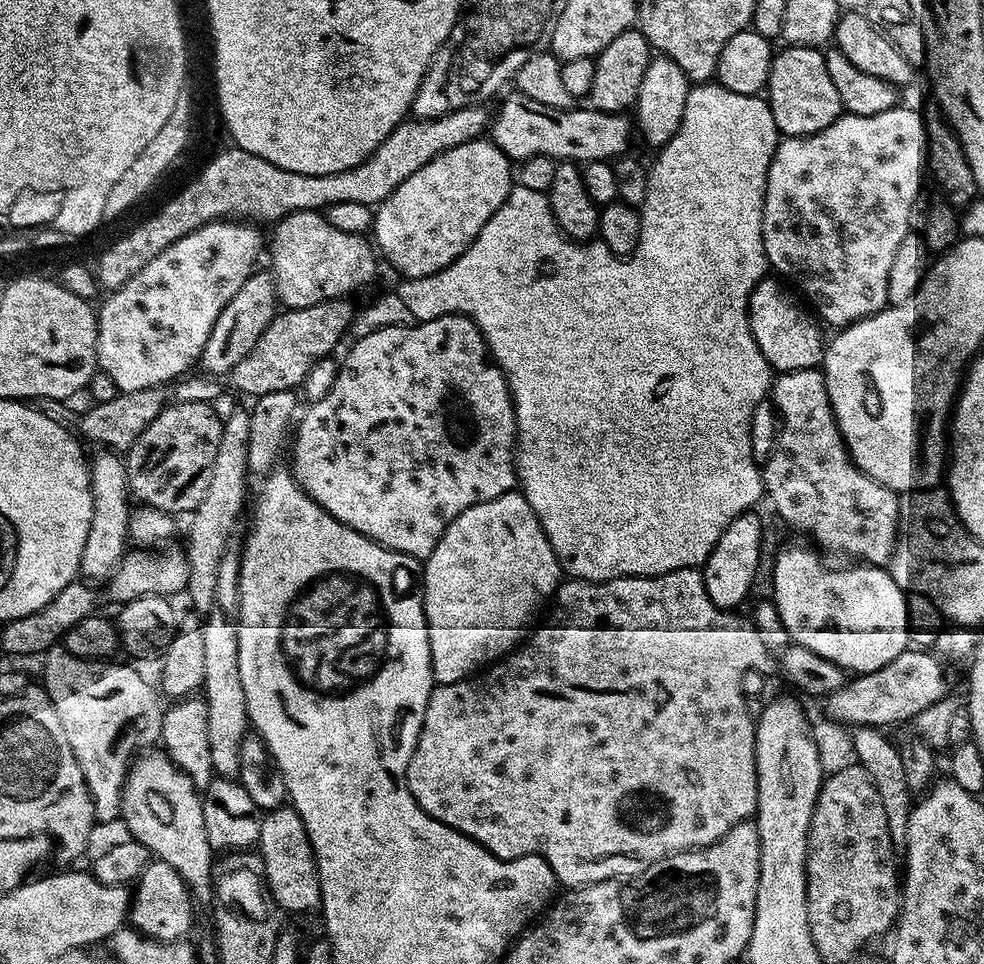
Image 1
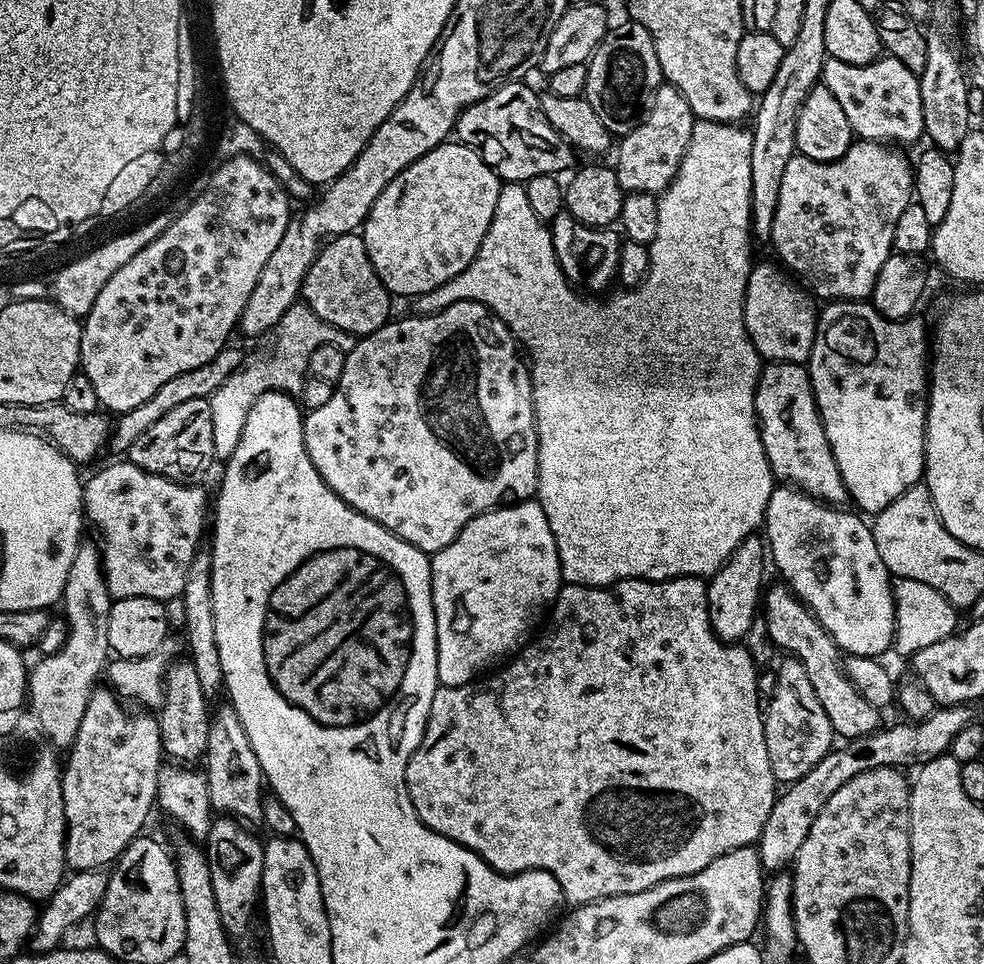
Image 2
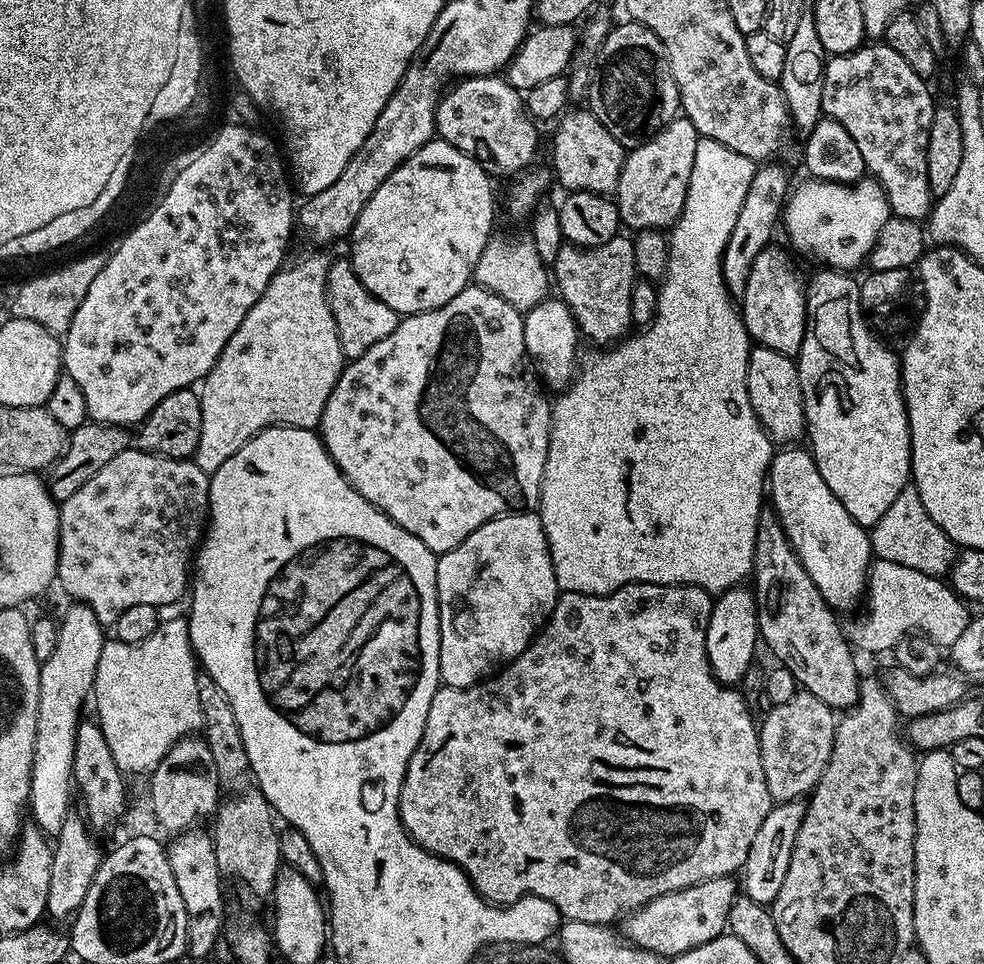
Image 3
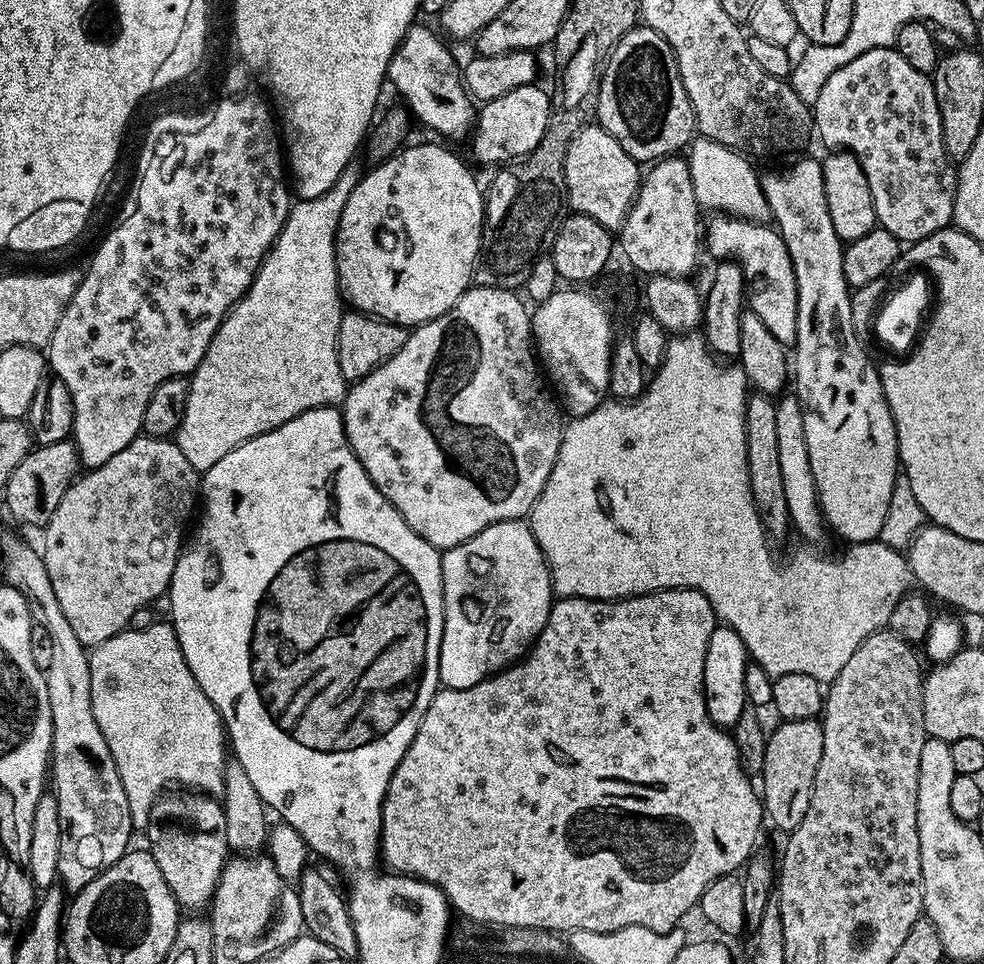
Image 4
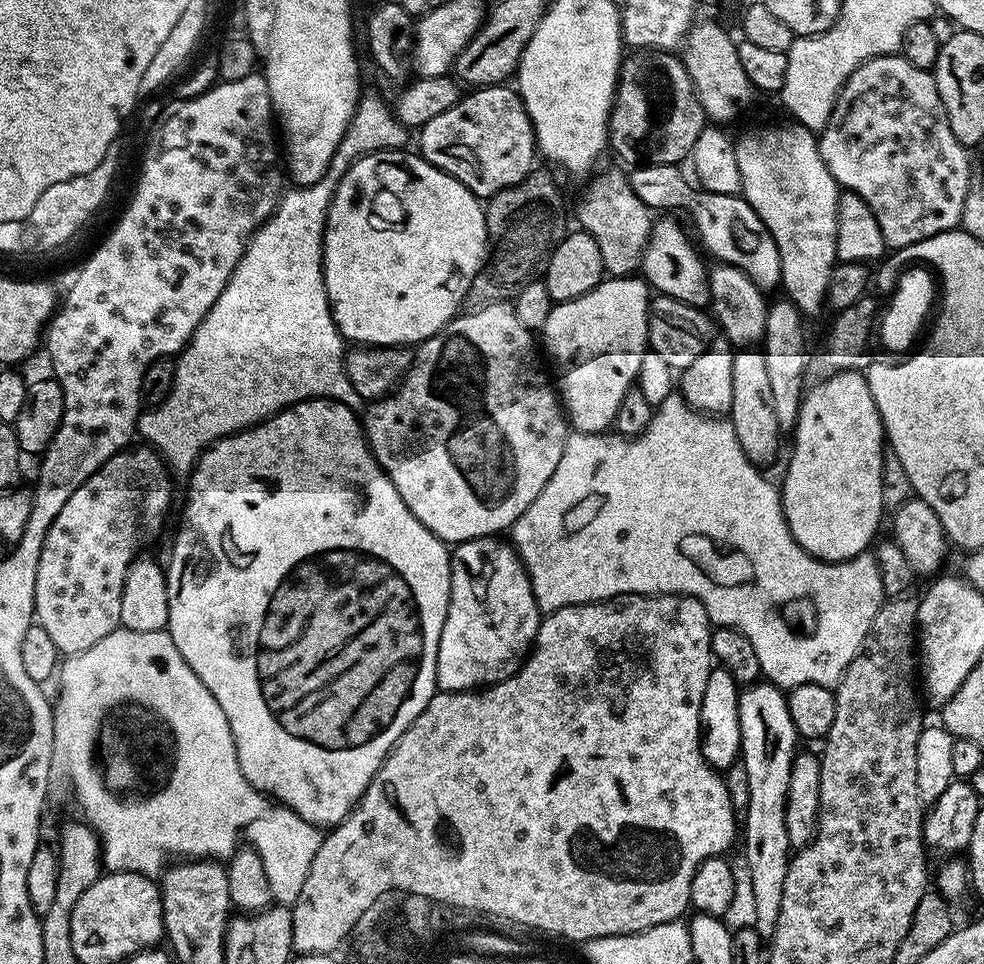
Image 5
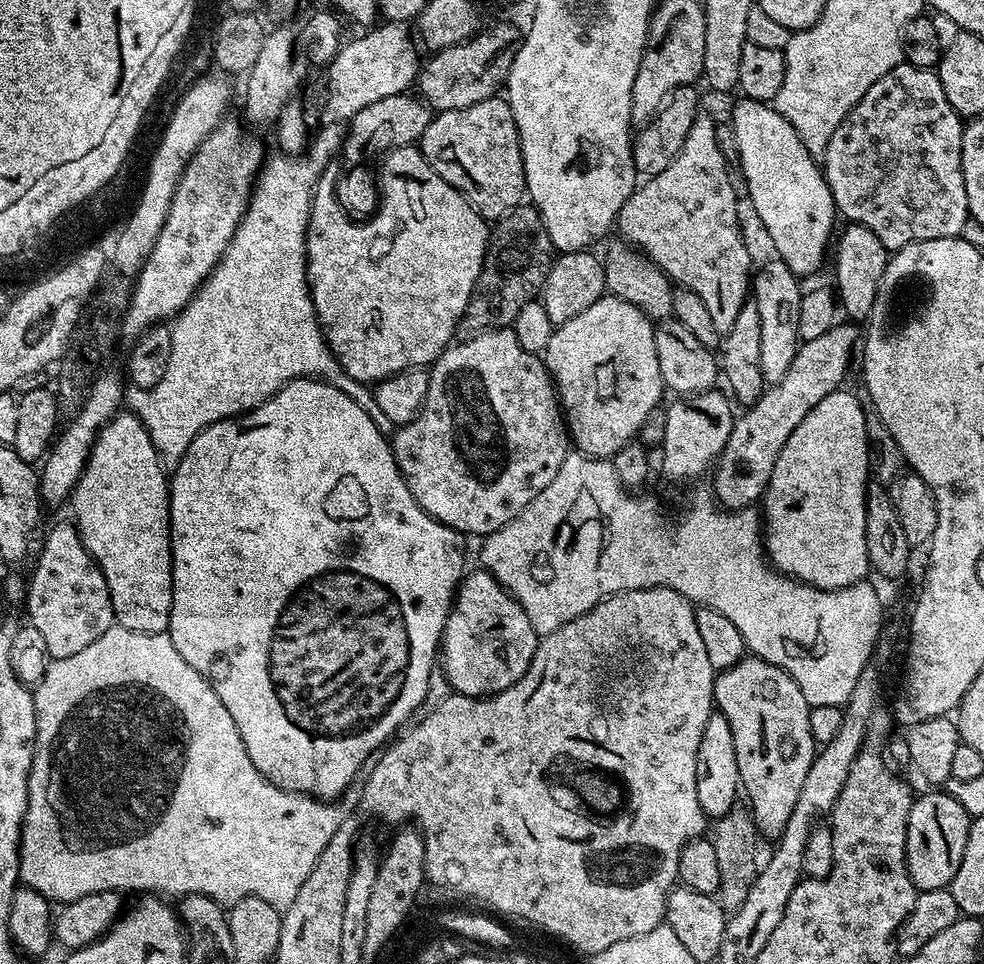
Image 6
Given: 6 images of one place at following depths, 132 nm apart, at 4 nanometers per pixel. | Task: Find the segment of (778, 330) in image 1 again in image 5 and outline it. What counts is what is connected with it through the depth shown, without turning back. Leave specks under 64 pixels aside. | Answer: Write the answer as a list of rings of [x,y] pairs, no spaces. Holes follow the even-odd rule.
[[[636,166],[627,173],[627,178],[634,194],[638,194],[650,210],[686,206],[696,228],[695,235],[710,258],[741,269],[762,290],[777,287],[781,283],[781,255],[777,243],[748,201],[737,193],[718,194],[692,186],[680,170],[676,166]]]

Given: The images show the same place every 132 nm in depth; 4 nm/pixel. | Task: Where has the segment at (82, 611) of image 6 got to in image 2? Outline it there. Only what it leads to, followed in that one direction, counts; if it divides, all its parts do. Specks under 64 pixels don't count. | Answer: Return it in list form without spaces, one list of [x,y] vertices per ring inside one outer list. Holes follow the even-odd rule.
[[[127,462],[112,464],[89,480],[87,477],[84,514],[87,523],[100,531],[104,581],[113,600],[154,598],[171,602],[175,596],[183,597],[190,562],[201,547],[200,534],[206,530],[204,510],[210,506],[209,497],[207,500],[196,486],[167,480]]]

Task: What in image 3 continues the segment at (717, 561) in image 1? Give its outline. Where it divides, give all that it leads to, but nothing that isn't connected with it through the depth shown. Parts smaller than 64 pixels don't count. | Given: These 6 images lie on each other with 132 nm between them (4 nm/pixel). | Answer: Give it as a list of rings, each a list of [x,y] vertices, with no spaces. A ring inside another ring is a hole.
[[[737,586],[719,593],[712,601],[712,613],[706,626],[706,654],[717,680],[725,686],[739,685],[748,667],[757,659],[760,640],[756,594],[751,587]]]

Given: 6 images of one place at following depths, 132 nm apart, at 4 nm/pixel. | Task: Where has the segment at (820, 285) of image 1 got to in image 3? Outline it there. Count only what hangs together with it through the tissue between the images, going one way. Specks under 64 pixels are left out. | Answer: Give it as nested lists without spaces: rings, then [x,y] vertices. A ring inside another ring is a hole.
[[[865,178],[857,180],[855,184],[839,184],[829,180],[805,179],[805,184],[800,184],[791,189],[782,213],[782,228],[788,231],[792,244],[804,256],[817,260],[817,265],[828,270],[839,270],[851,273],[852,268],[863,265],[868,259],[874,242],[878,242],[878,234],[882,226],[886,226],[892,207],[888,204],[886,194],[877,180]]]

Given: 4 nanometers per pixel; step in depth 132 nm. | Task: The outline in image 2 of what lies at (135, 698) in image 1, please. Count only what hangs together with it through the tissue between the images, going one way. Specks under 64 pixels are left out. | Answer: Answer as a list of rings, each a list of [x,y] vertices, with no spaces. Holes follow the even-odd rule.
[[[97,687],[86,706],[86,714],[82,714],[82,726],[78,726],[78,734],[66,752],[66,767],[60,777],[66,825],[64,863],[77,872],[103,869],[119,860],[128,845],[145,831],[144,823],[147,822],[152,808],[154,812],[158,770],[162,763],[160,722],[152,714],[131,716],[123,706],[125,707],[121,697],[111,687]]]

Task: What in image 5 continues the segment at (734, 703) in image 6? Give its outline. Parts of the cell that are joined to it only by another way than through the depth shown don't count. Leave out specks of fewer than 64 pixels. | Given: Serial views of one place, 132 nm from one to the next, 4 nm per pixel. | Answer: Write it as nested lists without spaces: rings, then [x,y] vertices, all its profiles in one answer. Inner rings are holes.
[[[757,682],[751,686],[745,687],[740,694],[740,757],[745,764],[748,774],[748,782],[750,784],[750,800],[747,811],[742,816],[742,844],[744,840],[744,860],[748,863],[746,873],[748,874],[751,885],[754,886],[755,911],[757,914],[757,922],[755,931],[759,932],[761,937],[771,938],[774,930],[778,926],[778,914],[782,914],[782,889],[786,887],[786,874],[788,873],[788,862],[790,853],[793,851],[790,838],[786,838],[786,794],[790,790],[790,772],[794,766],[794,758],[798,751],[798,735],[794,726],[794,721],[790,716],[790,710],[787,708],[788,698],[781,689],[777,688],[771,682]]]

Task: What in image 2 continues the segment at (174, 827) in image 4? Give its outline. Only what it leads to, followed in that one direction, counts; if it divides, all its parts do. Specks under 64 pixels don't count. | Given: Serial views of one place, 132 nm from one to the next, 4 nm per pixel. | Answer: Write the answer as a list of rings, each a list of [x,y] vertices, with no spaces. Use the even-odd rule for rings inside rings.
[[[173,659],[164,673],[164,703],[158,709],[160,747],[172,762],[196,762],[208,750],[210,738],[210,698],[202,694],[191,659]]]

